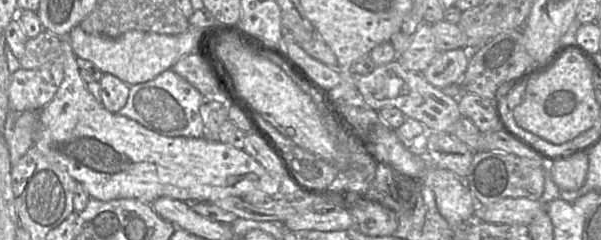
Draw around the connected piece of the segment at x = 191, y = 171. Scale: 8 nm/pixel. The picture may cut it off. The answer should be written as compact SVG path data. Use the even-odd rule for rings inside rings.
M63 38L63 54L64 54L64 78L54 95L53 99L40 110L40 136L37 141L28 150L35 149L40 155L43 155L47 160L57 165L61 170L67 172L75 179L87 192L90 199L100 201L110 201L115 199L135 199L142 203L153 203L161 197L181 200L184 202L213 202L218 199L223 199L229 196L242 197L248 193L263 193L266 196L274 196L280 191L281 179L280 176L271 175L256 159L246 153L243 149L238 149L230 144L224 144L219 141L209 141L202 137L187 138L187 137L166 137L151 131L138 122L127 117L120 116L116 113L107 111L102 104L91 94L80 76L80 71L77 65L77 57L74 54L71 45L67 38Z

